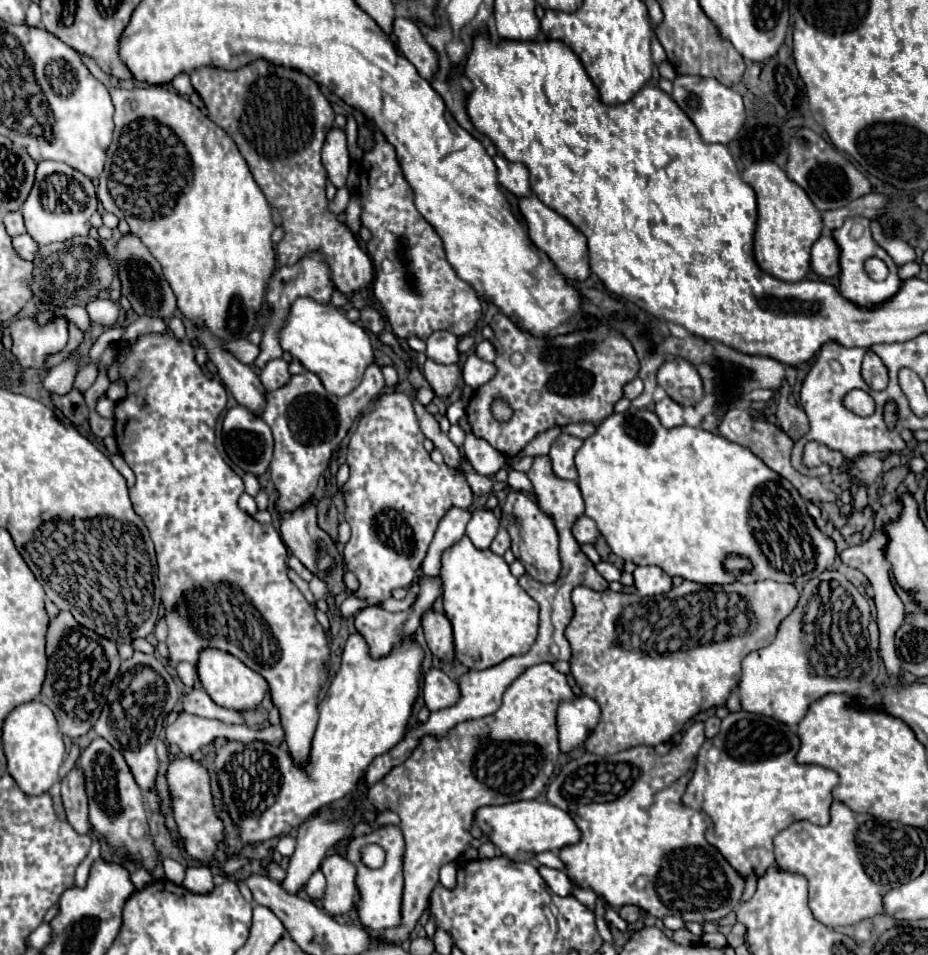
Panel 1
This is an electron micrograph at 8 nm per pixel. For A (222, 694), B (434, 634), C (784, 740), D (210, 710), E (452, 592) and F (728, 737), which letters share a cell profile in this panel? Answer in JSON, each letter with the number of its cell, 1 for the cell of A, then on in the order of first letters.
{"A":1,"B":2,"C":3,"D":4,"E":5,"F":3}

